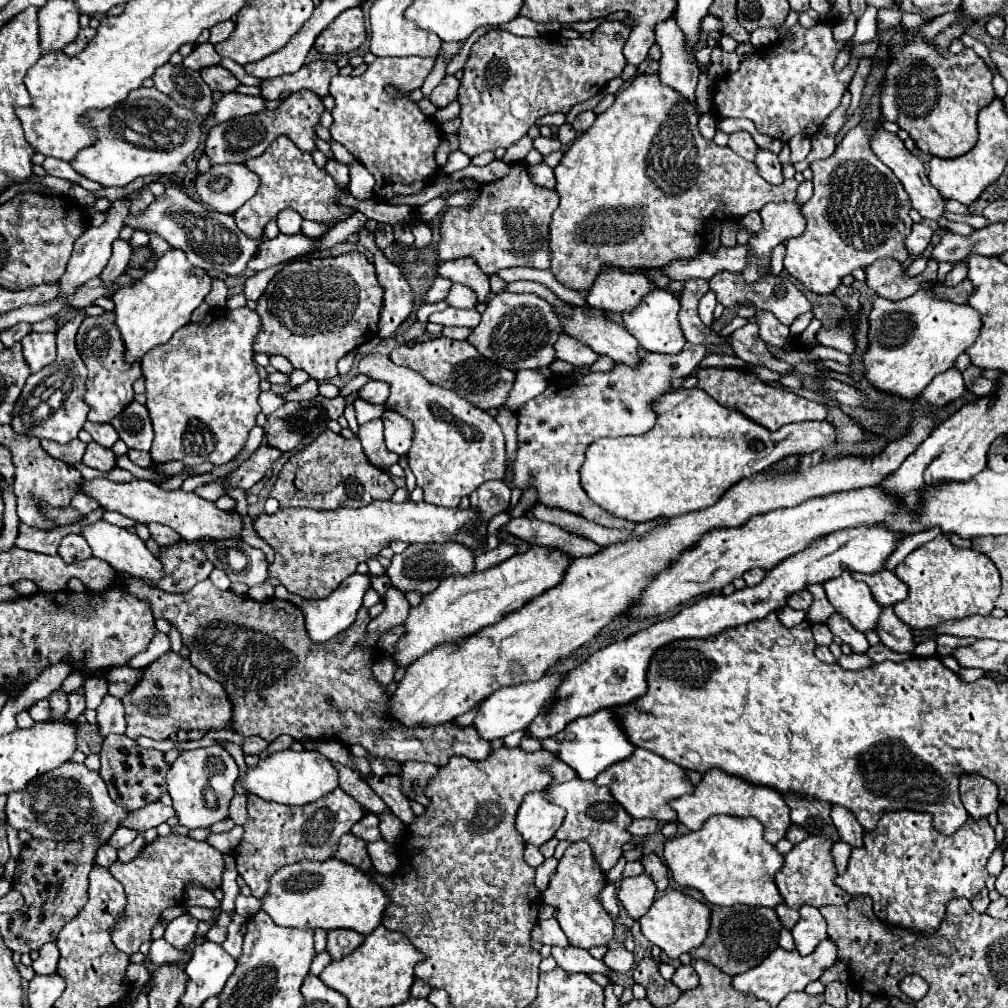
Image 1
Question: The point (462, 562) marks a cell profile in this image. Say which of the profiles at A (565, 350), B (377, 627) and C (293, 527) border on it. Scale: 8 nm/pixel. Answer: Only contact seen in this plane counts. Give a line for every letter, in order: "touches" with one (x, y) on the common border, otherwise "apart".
A: apart
B: touches (398, 589)
C: touches (443, 542)

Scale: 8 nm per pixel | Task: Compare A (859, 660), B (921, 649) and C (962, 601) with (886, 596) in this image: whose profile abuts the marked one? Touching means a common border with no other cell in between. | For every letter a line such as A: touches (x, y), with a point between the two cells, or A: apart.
A: apart
B: apart
C: touches (905, 585)

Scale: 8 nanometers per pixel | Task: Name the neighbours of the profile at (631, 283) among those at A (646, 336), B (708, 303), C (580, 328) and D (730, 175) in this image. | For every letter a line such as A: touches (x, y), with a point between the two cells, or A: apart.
A: touches (639, 301)
B: apart
C: touches (598, 309)
D: touches (592, 284)

